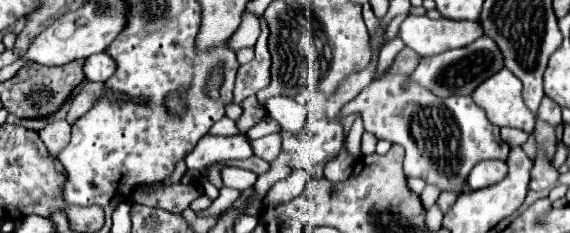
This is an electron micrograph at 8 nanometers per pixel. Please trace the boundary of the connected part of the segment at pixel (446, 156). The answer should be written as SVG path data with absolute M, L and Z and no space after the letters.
M408 75L374 79L348 105L354 105L354 109L360 111L368 133L406 149L406 177L420 177L440 191L468 191L468 175L476 163L486 159L506 161L510 151L500 139L500 129L488 123L484 111L472 103L472 97L436 97L430 91L416 87Z

